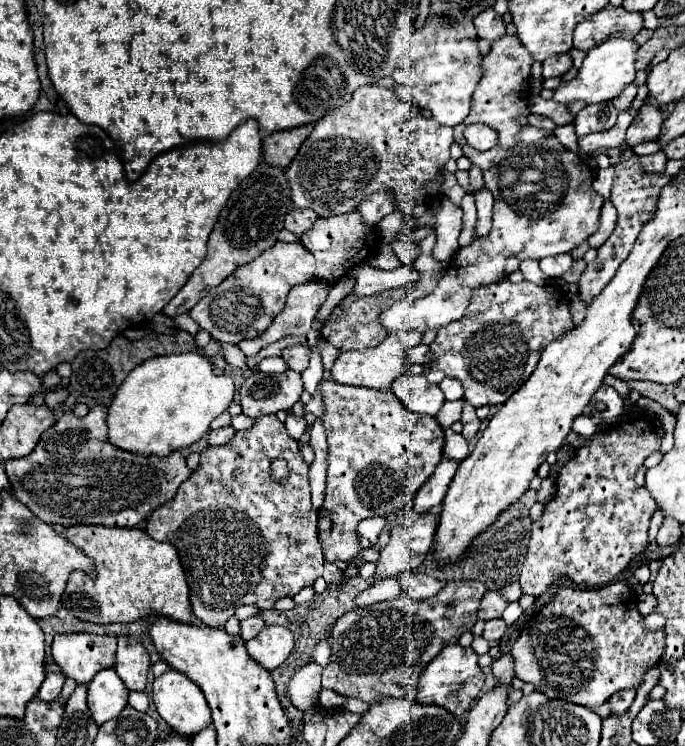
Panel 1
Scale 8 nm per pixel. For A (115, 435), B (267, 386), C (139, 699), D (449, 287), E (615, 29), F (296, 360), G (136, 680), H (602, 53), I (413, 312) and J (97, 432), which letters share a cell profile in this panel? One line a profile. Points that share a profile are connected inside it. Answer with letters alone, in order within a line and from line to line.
A
B
C
D I
E
F
G
H
J

